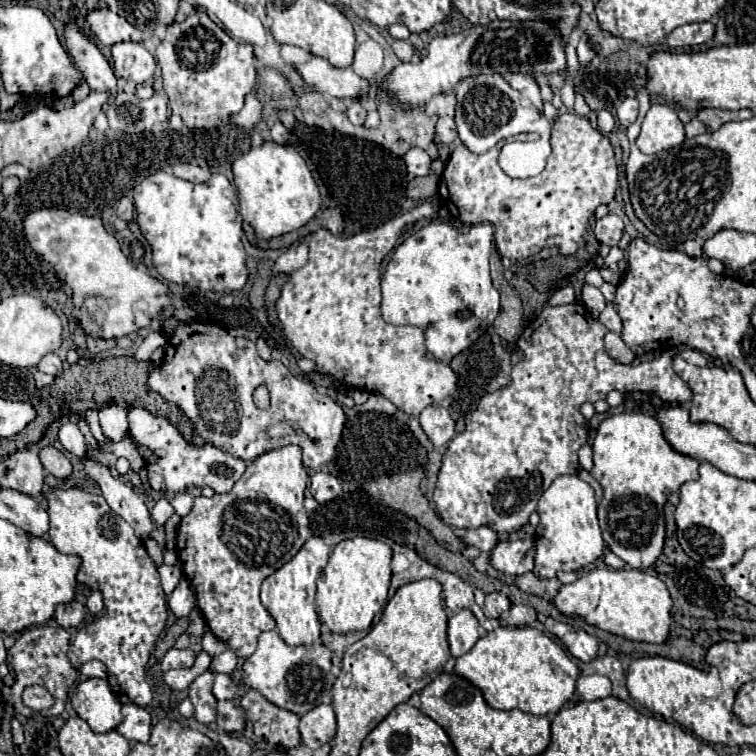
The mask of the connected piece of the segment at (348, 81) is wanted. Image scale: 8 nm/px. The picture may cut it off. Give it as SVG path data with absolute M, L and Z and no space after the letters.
M310 53L306 63L298 63L294 67L300 77L322 95L338 99L360 99L368 95L368 83L364 77L358 77L350 67L338 69L314 53Z

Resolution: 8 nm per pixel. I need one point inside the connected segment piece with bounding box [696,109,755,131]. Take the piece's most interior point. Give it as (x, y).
(712, 118)

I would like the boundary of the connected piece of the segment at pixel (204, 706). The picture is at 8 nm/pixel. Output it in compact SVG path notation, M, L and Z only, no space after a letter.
M204 671L200 677L194 679L194 683L190 685L188 697L196 707L196 719L200 723L214 723L216 719L216 697L212 695L212 683L214 683L214 673L212 671Z

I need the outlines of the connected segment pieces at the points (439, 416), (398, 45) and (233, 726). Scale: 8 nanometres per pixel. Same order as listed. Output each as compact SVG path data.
M442 405L426 407L420 413L420 425L434 445L446 445L456 433L454 421L452 421L448 409L444 409Z
M394 41L392 51L396 53L396 57L400 61L410 61L412 55L414 55L414 47L410 45L410 41Z
M218 701L218 719L222 731L242 731L244 729L244 711L240 709L238 701Z

